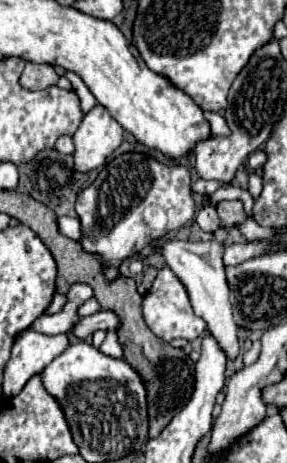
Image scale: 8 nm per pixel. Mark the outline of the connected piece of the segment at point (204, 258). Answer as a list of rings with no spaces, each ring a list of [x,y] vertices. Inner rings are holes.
[[[221,201],[217,203],[217,213],[221,219],[221,227],[215,231],[215,241],[209,243],[191,243],[191,241],[167,241],[161,247],[157,245],[155,251],[159,251],[167,265],[173,269],[173,273],[183,281],[183,285],[187,287],[187,293],[191,297],[191,307],[193,311],[205,319],[209,333],[215,337],[217,345],[221,347],[221,351],[227,355],[227,361],[235,361],[241,345],[239,345],[239,327],[233,319],[233,307],[229,301],[229,283],[227,283],[227,275],[225,275],[225,265],[221,261],[223,255],[223,239],[227,235],[227,229],[237,225],[239,221],[243,221],[247,215],[243,211],[243,203],[241,201]]]

